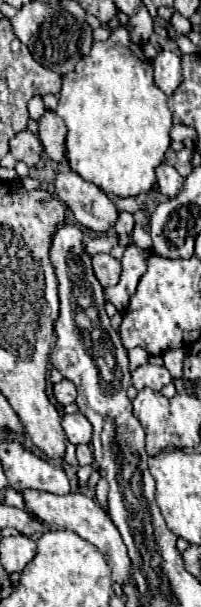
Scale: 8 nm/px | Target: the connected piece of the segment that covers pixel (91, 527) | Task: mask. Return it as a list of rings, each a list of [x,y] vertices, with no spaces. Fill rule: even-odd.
[[[23,490],[23,500],[25,500],[25,508],[29,514],[35,514],[43,526],[47,530],[71,530],[77,532],[81,538],[85,538],[87,542],[91,542],[111,564],[113,570],[113,580],[117,584],[125,584],[127,578],[131,576],[131,564],[129,564],[129,556],[127,556],[127,548],[121,540],[121,534],[117,532],[115,524],[111,522],[109,514],[91,498],[85,496],[81,492],[71,492],[65,496],[59,494],[51,494],[51,492],[41,492],[41,490]]]

